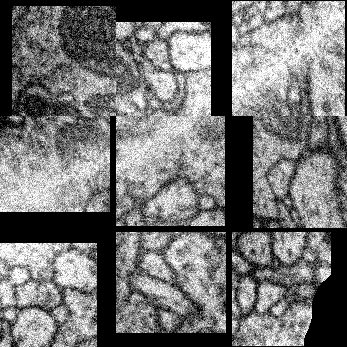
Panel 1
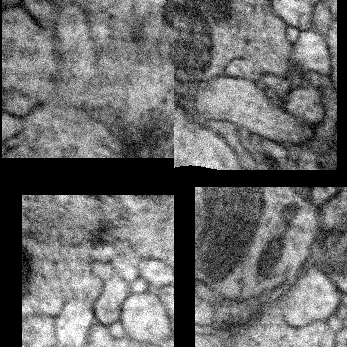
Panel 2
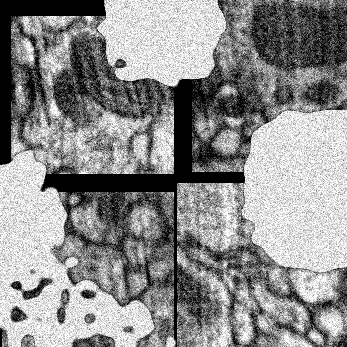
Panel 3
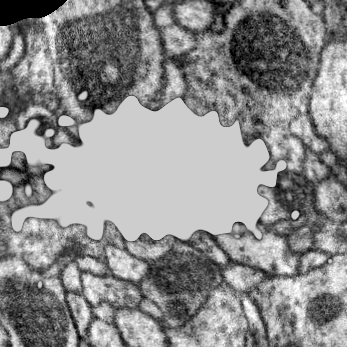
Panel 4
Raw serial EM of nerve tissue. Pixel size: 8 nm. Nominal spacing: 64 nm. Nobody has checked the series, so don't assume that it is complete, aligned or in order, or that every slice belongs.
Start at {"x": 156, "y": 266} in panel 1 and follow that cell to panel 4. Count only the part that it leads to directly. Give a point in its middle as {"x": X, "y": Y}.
{"x": 243, "y": 278}

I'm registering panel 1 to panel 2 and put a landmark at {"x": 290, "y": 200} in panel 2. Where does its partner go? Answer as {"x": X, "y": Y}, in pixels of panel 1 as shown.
{"x": 85, "y": 98}

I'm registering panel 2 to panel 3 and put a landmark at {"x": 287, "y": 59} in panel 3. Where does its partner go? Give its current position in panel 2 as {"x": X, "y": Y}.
{"x": 257, "y": 204}

